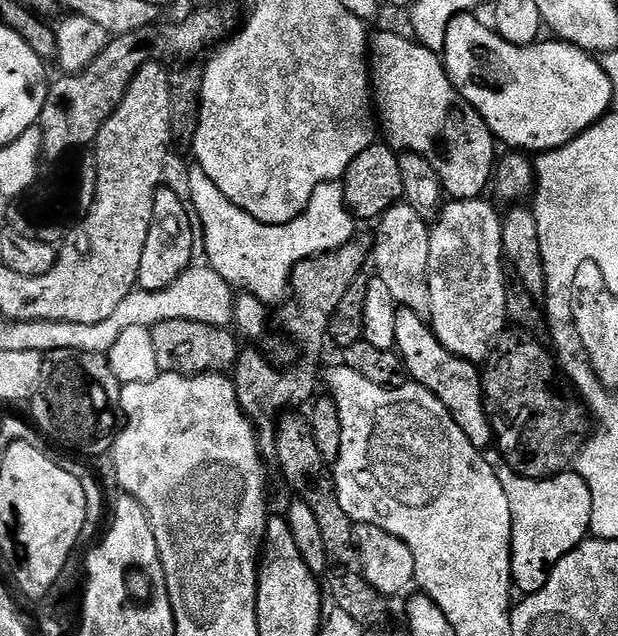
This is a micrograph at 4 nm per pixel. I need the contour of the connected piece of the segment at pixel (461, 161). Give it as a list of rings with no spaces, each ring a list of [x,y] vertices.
[[[382,31],[369,38],[369,72],[373,91],[373,104],[383,140],[393,149],[417,153],[434,167],[442,185],[443,192],[451,200],[470,200],[481,198],[484,189],[491,184],[495,162],[496,140],[485,121],[452,85],[444,69],[441,56],[419,42]]]

